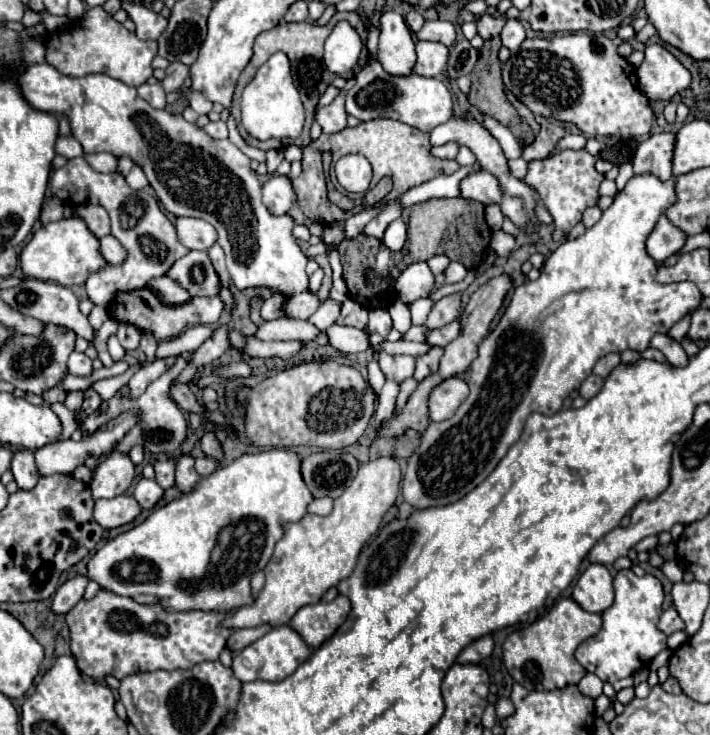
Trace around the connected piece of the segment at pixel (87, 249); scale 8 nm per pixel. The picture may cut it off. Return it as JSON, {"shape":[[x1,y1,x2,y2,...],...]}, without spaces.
{"shape":[[77,216,41,226,19,254,19,266,27,278,49,280,63,286,83,284,87,276,95,272,95,268,103,268,103,264,107,262,99,256,99,240,87,232,87,226]]}

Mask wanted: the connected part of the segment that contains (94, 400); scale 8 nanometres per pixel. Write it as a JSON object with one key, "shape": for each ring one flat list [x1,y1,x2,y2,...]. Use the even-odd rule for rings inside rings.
{"shape":[[89,388,89,390,85,390,85,398,83,398,83,406,81,406,81,410,79,410,79,422,83,424,83,420,89,416,89,414,93,414,97,408,101,406,101,396,93,390,93,388]]}

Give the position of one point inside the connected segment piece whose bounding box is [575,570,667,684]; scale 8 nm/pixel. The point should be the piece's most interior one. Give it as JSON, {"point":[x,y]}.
{"point":[629,634]}

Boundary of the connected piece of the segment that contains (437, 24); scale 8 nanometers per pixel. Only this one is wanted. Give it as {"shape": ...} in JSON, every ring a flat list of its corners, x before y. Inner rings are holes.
{"shape":[[429,20,425,22,425,26,421,28,421,32,417,34,419,40,431,40,431,42,441,42,447,48,455,44,455,26,451,22,441,22,441,20]]}

